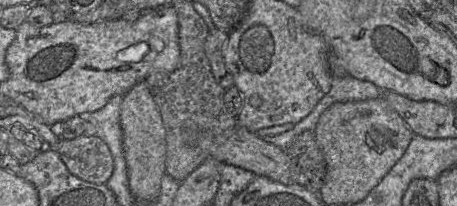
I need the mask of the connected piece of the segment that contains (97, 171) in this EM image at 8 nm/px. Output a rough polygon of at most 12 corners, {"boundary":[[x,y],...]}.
{"boundary":[[98,136],[62,139],[56,148],[69,172],[106,184],[114,170]]}

